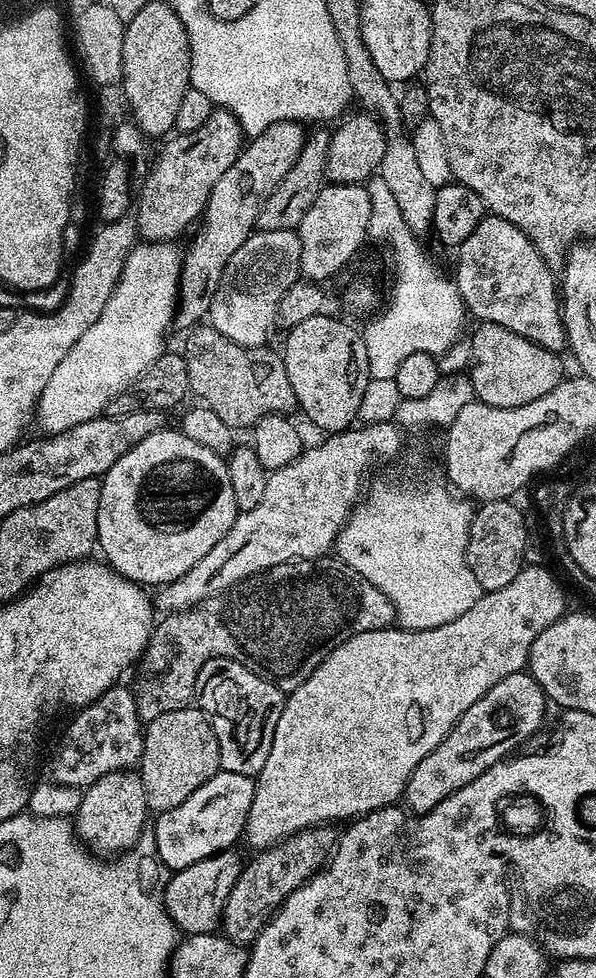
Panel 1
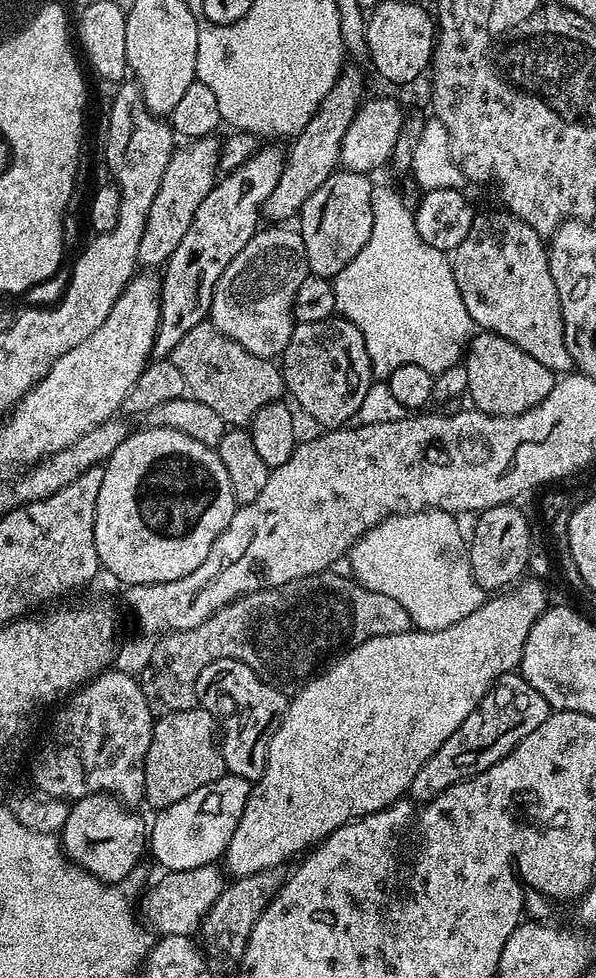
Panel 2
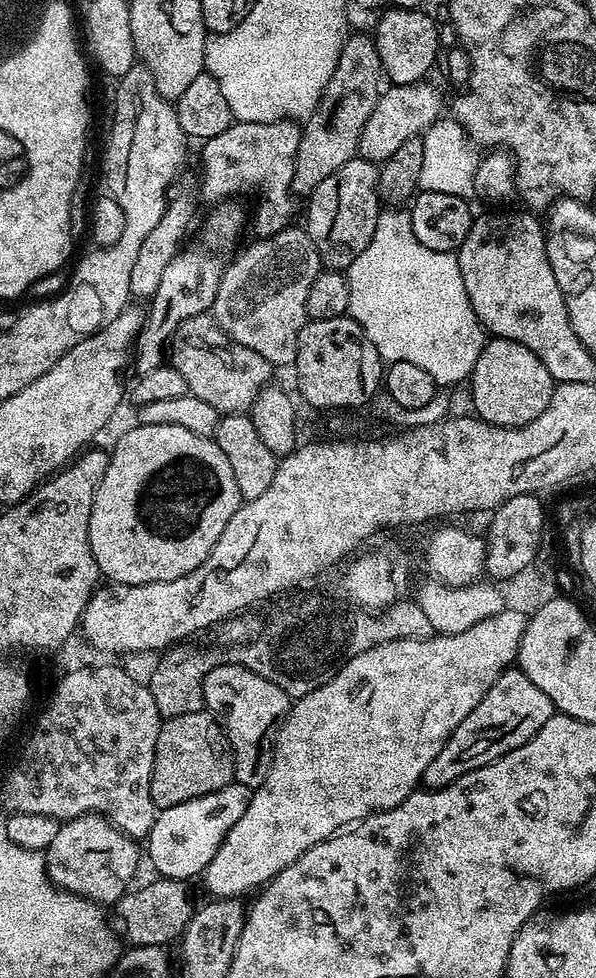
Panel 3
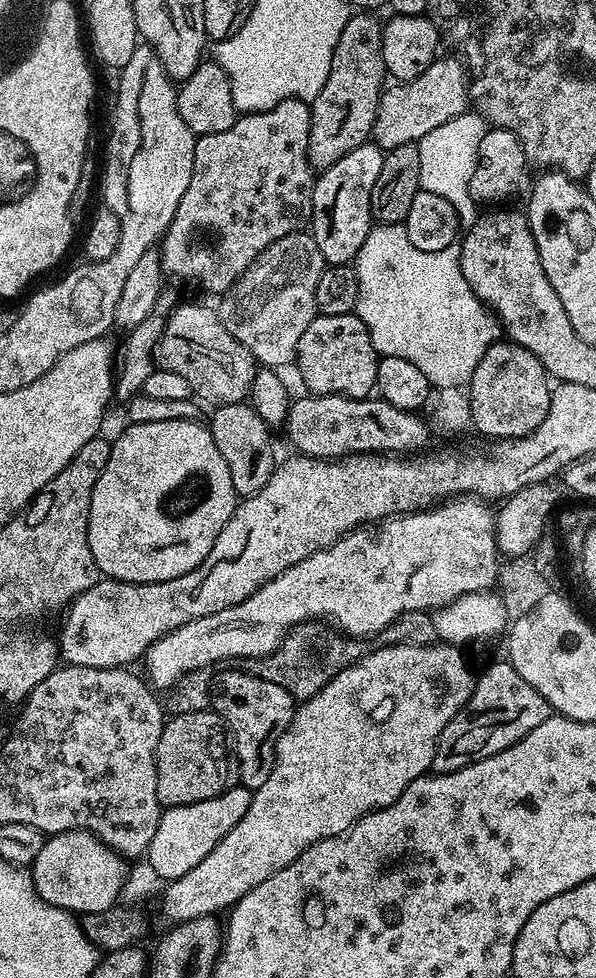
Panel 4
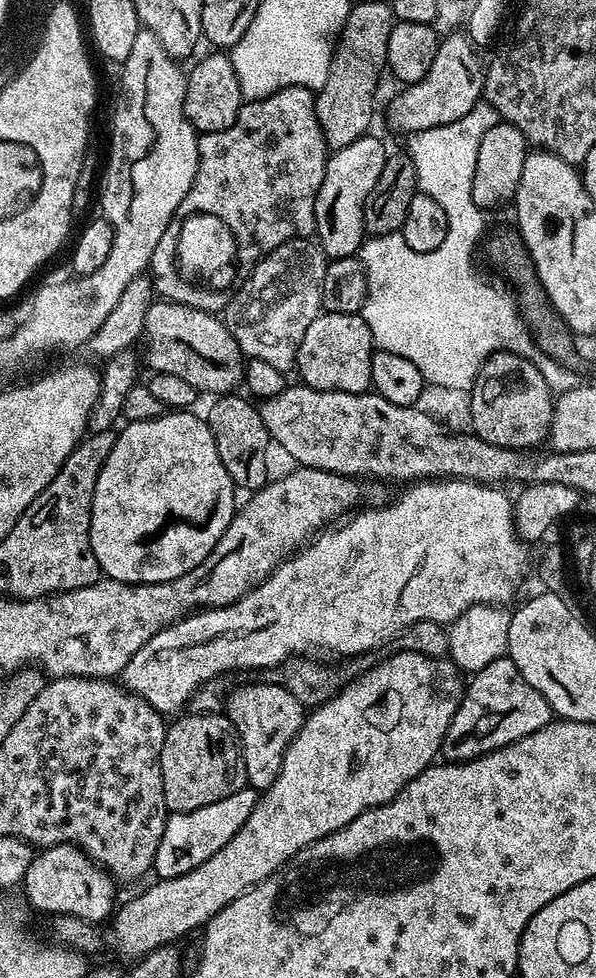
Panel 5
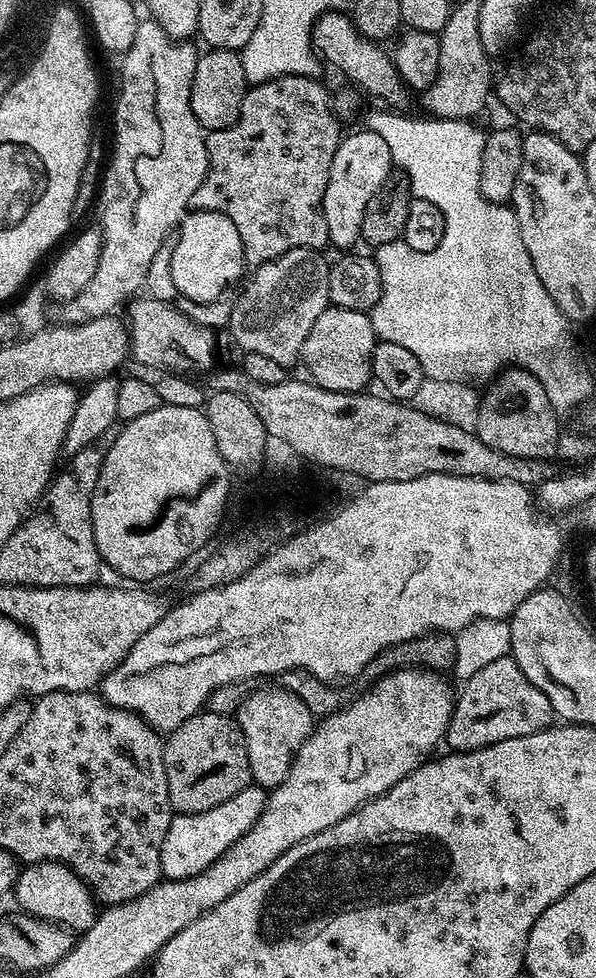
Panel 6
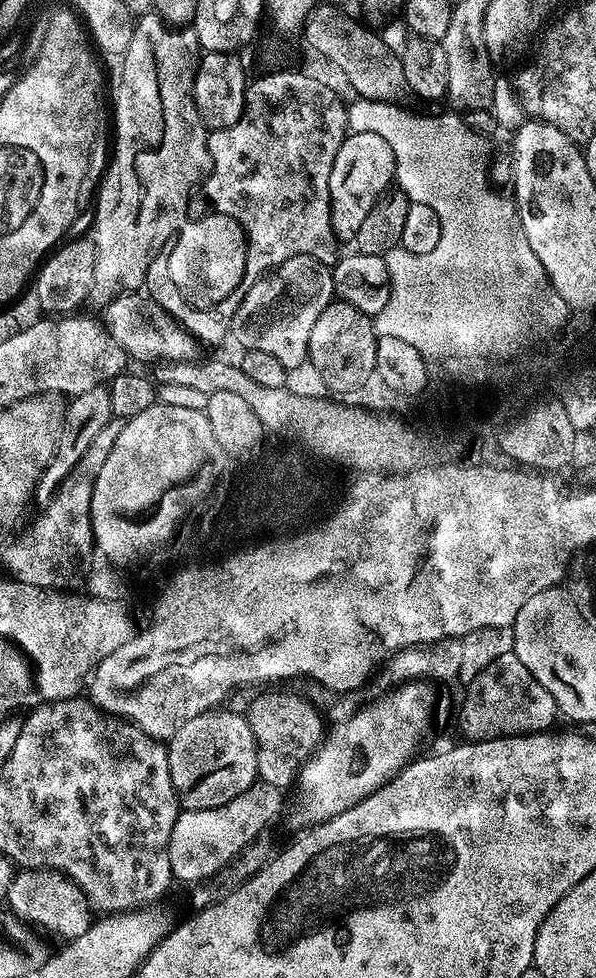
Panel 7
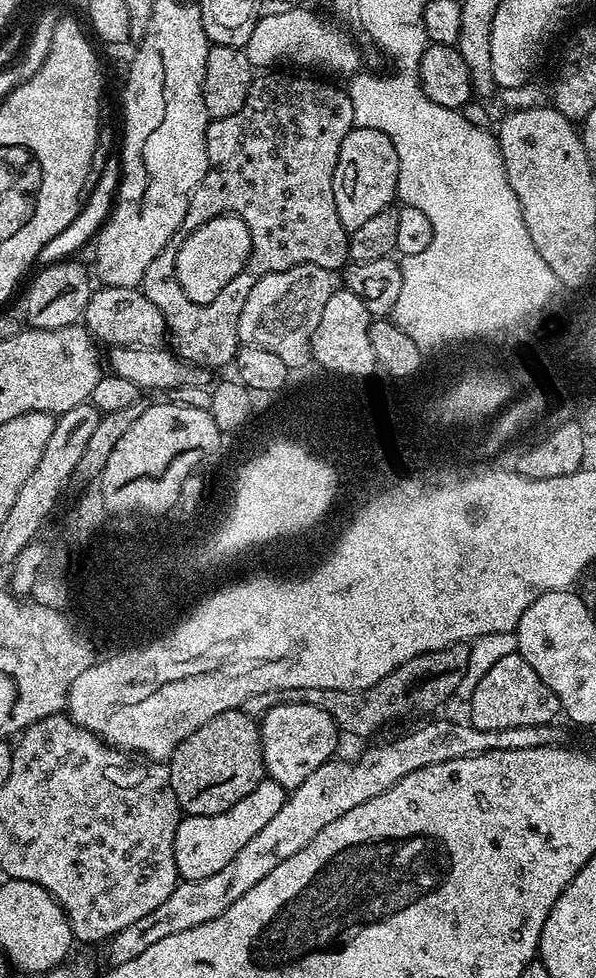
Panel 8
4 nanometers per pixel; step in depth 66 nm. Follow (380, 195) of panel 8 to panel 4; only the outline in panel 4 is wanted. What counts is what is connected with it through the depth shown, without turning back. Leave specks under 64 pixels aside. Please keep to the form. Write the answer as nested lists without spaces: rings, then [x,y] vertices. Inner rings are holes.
[[[367,142],[352,149],[345,157],[339,158],[328,169],[315,177],[312,186],[312,219],[310,231],[322,250],[325,265],[351,265],[356,259],[366,234],[374,227],[370,210],[370,194],[378,174],[382,170],[385,150],[375,142]]]

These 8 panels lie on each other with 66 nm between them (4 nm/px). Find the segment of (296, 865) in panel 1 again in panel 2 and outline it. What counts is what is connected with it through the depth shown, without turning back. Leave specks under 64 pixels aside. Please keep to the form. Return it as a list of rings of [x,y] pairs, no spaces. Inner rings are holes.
[[[269,870],[241,876],[233,879],[222,890],[222,894],[218,894],[214,906],[210,906],[210,910],[201,920],[198,933],[202,947],[209,957],[225,956],[232,962],[239,961],[240,955],[244,953],[246,942],[254,930],[254,922],[262,918],[262,910],[266,910],[266,906],[276,897],[276,891],[280,889],[282,883],[280,874],[279,871]]]

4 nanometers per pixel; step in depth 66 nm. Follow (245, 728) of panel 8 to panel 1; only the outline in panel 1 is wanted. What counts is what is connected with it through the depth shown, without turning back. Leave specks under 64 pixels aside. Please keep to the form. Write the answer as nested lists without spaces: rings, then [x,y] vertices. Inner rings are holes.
[[[189,706],[182,710],[170,710],[170,714],[161,714],[158,718],[147,721],[143,725],[144,745],[138,765],[138,775],[142,782],[142,790],[146,790],[146,802],[148,811],[159,814],[166,810],[174,810],[174,806],[182,806],[202,782],[210,782],[216,772],[221,771],[220,751],[218,750],[218,738],[212,729],[212,723],[202,709]]]

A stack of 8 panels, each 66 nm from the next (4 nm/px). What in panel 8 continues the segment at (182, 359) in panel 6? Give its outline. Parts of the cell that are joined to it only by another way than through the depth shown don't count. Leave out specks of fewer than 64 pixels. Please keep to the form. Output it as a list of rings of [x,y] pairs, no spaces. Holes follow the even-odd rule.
[[[97,287],[85,308],[82,324],[101,345],[104,343],[121,348],[158,348],[166,340],[164,316],[139,287]]]

